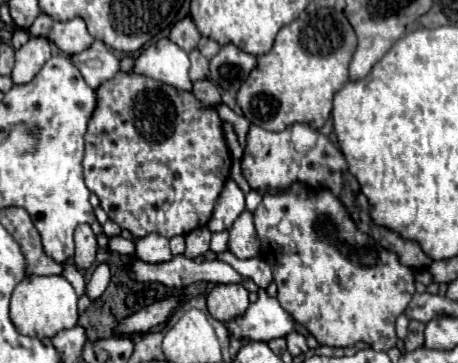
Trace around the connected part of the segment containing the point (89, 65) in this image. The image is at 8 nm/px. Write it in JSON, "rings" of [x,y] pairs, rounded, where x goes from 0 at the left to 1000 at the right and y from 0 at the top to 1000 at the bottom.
{"rings":[[[205,116],[201,132],[157,154],[157,165],[175,187],[188,231],[201,242],[214,242],[262,193],[262,160],[249,154],[223,116]]]}

